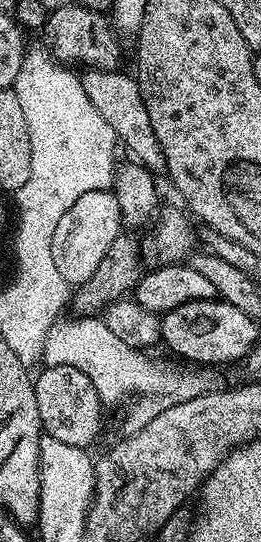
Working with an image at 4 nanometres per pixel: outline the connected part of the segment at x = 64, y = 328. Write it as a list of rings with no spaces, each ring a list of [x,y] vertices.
[[[62,317],[54,323],[53,327],[47,333],[43,353],[41,358],[45,367],[54,367],[55,365],[71,365],[71,369],[79,369],[79,373],[87,373],[91,377],[91,385],[99,393],[102,404],[106,408],[113,407],[116,403],[121,403],[124,399],[129,399],[132,395],[145,395],[145,403],[149,406],[148,414],[157,415],[163,409],[171,405],[179,405],[183,401],[191,401],[191,397],[199,397],[210,390],[211,383],[205,380],[204,370],[189,369],[193,371],[184,371],[181,367],[168,367],[165,363],[156,363],[153,359],[148,359],[146,352],[140,347],[127,345],[127,341],[119,341],[111,329],[107,329],[104,318],[101,317]]]

